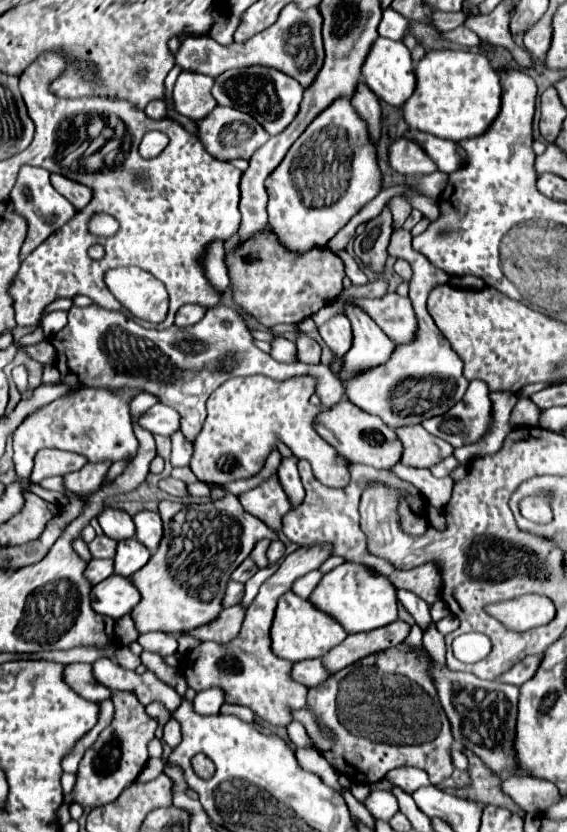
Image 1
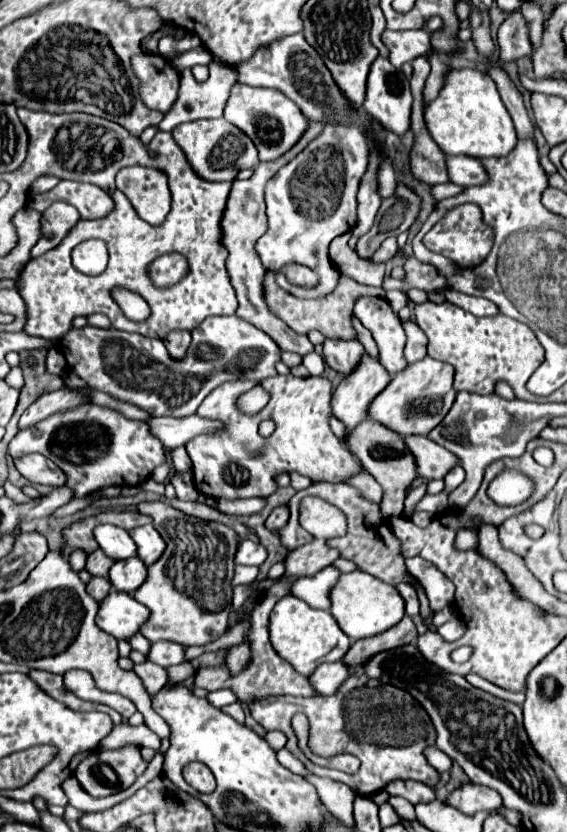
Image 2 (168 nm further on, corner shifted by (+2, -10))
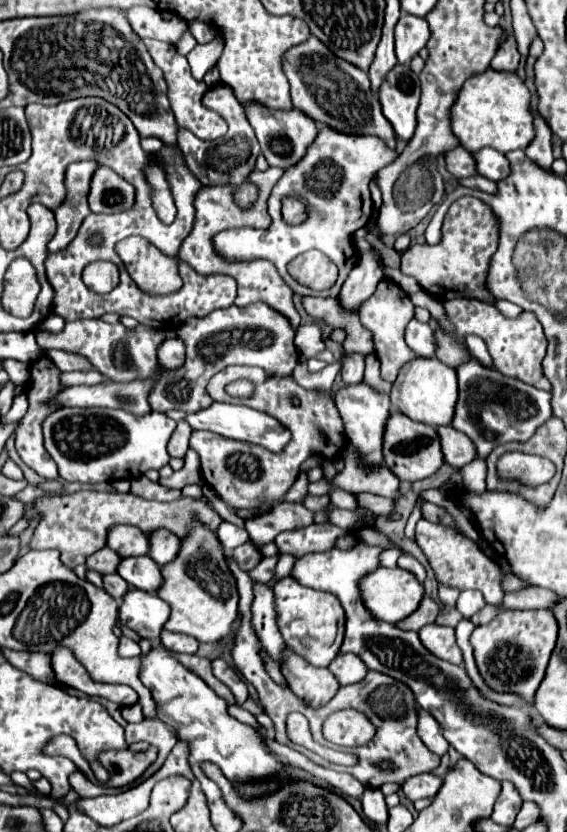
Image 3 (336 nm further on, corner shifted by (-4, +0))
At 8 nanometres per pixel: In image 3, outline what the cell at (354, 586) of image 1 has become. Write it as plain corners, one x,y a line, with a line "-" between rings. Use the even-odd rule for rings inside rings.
377,568
375,572
367,574
359,582
359,588
361,588
361,598
363,598
365,606
371,610
371,614
377,620
385,620
391,624
397,624
397,622
405,620
409,614
413,614
425,596
423,584
411,572
399,570
399,568

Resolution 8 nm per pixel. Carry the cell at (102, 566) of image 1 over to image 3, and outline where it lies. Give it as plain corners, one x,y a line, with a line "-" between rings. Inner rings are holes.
107,574
103,576
103,580
105,580
105,592
109,592
117,602
121,602
129,590
129,584
119,574

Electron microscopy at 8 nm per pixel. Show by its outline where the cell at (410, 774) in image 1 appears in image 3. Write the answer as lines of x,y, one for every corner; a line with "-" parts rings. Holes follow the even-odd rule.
417,774
415,778
403,782
403,792
413,802
419,798
433,798
439,792
441,782
443,780
435,774

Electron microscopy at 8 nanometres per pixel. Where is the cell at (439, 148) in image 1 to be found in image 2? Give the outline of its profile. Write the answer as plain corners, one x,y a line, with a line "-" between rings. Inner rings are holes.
447,156
447,174
449,182
459,184
463,188
477,186
487,182
487,174
479,160
473,160
471,156

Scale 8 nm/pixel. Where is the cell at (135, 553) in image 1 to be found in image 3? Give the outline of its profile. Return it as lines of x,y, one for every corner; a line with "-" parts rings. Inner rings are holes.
149,556
123,558
117,572
131,586
135,586
139,590
145,590
145,592
157,592
161,588
161,584
163,584
161,566
155,560
151,560

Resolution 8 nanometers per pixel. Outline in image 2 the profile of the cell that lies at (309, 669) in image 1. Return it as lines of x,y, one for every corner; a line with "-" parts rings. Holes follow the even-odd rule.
343,662
321,664
311,676
309,682
317,694
333,694
349,676
349,668

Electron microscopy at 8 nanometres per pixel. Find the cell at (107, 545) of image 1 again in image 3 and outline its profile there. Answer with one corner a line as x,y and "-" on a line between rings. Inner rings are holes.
103,548
87,558
87,568
97,570
101,574
113,574
113,572
117,572
117,566
121,560
123,558
119,558
119,554
115,554
115,550

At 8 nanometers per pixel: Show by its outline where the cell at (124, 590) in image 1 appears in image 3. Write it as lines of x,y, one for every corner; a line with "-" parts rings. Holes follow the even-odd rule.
131,588
125,598
123,598
123,604
119,608
119,618
129,626
133,628
141,638
149,638
151,642
157,642
159,640
159,634
165,626
165,622
169,620
169,614
171,614
171,606
161,600
157,594
147,594
143,590
135,590

